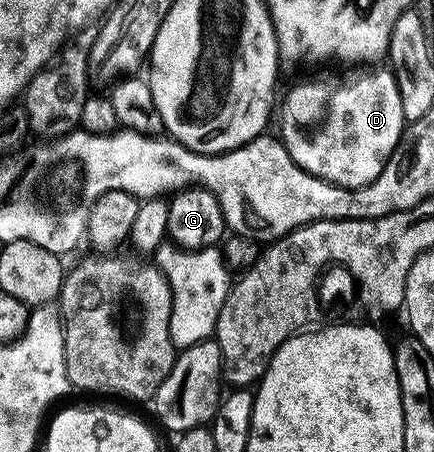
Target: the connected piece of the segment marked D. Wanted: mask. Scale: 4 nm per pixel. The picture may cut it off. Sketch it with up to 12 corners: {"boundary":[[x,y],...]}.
{"boundary":[[390,68],[328,97],[299,85],[283,146],[346,189],[381,175],[405,122]]}

